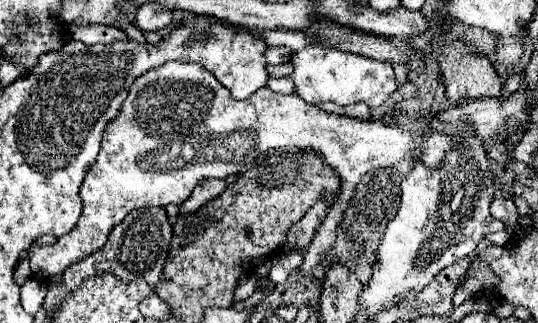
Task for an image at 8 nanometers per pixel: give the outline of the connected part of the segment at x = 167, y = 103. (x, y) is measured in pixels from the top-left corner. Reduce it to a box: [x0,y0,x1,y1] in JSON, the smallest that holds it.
[31,62,461,282]

